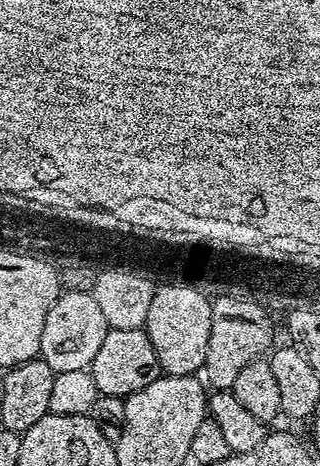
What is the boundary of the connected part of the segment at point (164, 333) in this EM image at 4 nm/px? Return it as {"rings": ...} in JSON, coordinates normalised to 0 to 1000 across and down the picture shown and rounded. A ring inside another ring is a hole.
{"rings":[[[591,605],[497,614],[459,676],[450,708],[488,749],[488,766],[522,805],[600,805],[644,785],[653,723],[663,715],[663,642],[641,622]],[[584,607],[584,609],[581,609]]]}

